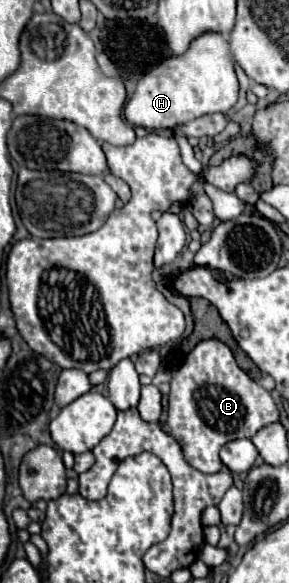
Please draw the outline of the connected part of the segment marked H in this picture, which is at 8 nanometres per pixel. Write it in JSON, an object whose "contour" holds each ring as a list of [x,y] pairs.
{"contour":[[[204,33],[192,41],[184,55],[168,57],[158,67],[148,71],[128,99],[124,117],[134,127],[144,129],[174,129],[182,123],[198,119],[206,113],[228,113],[238,99],[238,79],[230,55],[230,45],[224,35]]]}

